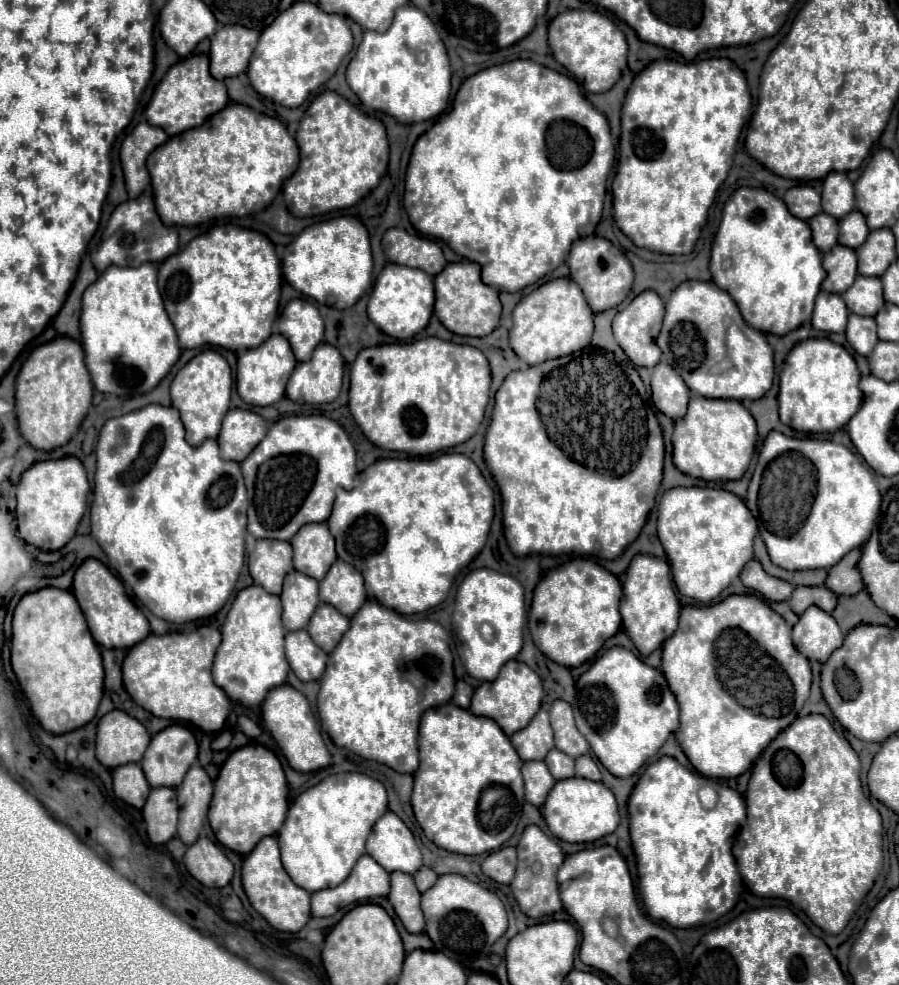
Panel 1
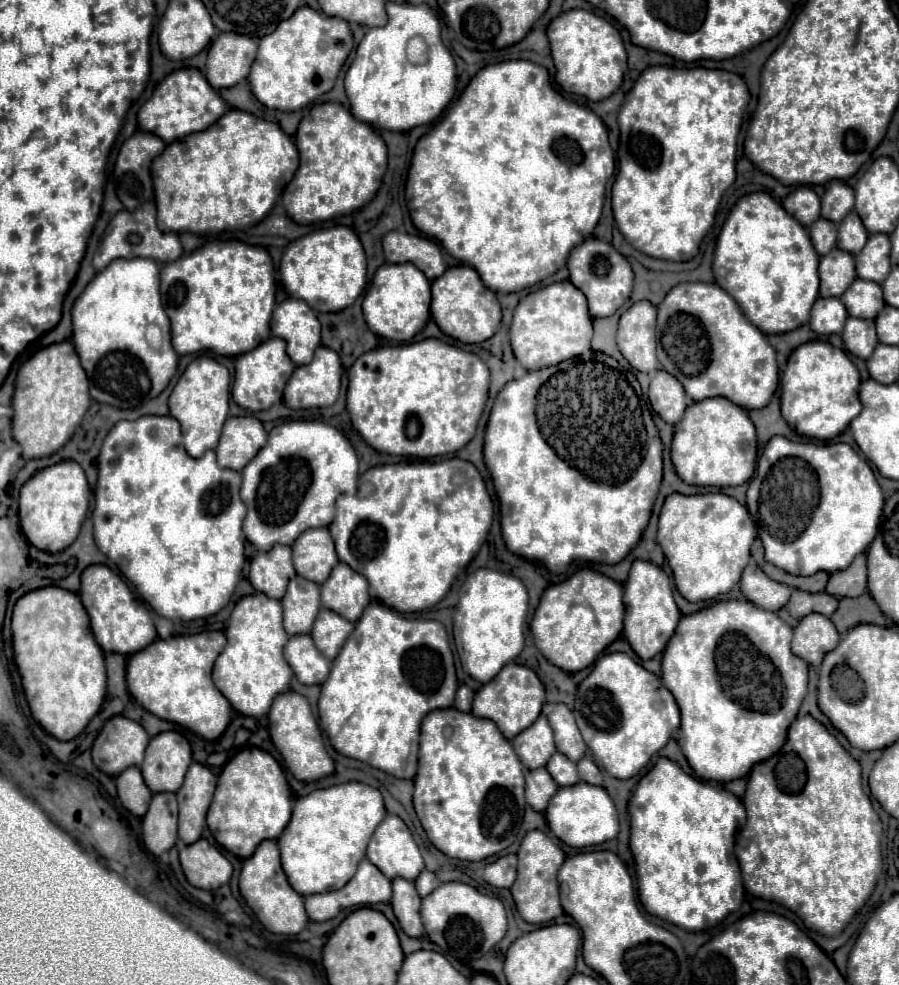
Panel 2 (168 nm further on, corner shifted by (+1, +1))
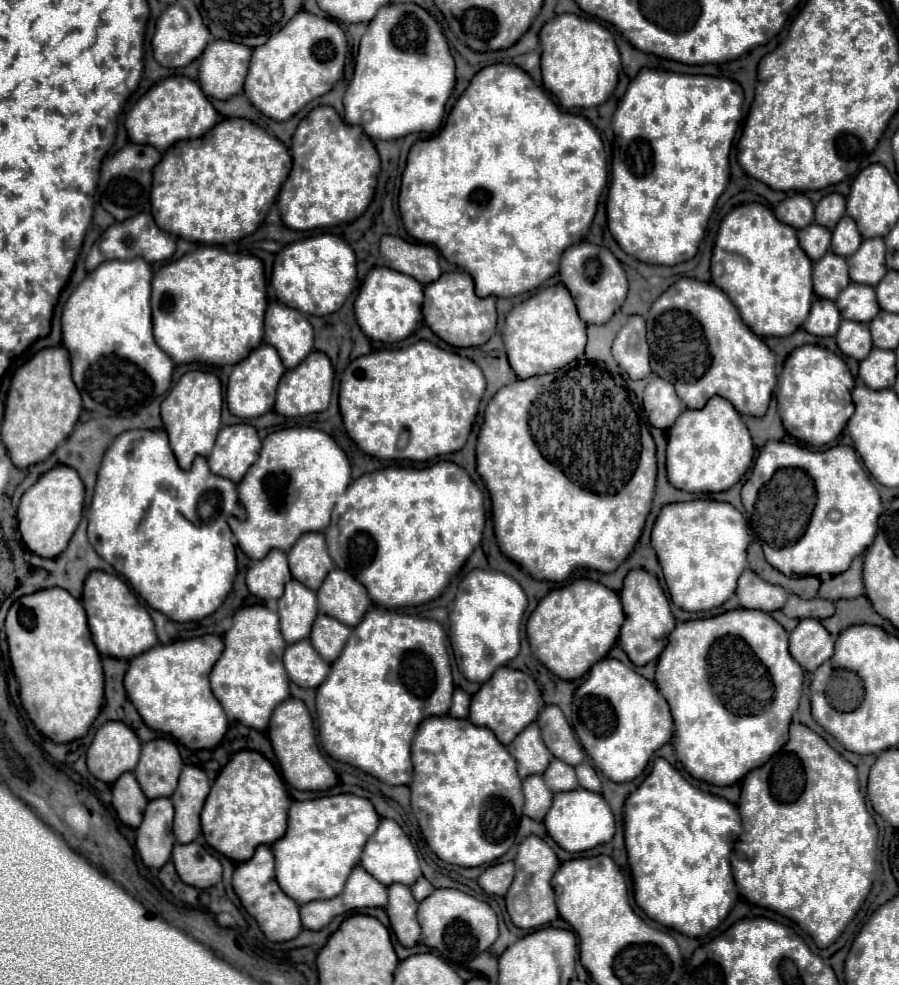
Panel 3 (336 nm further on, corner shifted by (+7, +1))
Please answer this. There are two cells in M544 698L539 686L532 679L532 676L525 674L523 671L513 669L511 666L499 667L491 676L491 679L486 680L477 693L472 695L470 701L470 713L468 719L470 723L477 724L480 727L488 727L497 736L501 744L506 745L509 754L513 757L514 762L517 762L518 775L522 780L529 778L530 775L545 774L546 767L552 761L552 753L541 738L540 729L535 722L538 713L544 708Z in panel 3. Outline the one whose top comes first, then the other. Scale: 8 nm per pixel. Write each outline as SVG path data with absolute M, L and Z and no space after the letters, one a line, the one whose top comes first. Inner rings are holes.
M504 666L496 669L491 679L486 680L479 691L472 695L468 719L477 726L488 727L501 744L508 746L525 727L537 720L544 706L542 692L532 676L511 666Z
M536 722L525 727L507 749L514 762L517 762L518 775L522 780L530 775L543 776L552 761L552 753L543 742Z

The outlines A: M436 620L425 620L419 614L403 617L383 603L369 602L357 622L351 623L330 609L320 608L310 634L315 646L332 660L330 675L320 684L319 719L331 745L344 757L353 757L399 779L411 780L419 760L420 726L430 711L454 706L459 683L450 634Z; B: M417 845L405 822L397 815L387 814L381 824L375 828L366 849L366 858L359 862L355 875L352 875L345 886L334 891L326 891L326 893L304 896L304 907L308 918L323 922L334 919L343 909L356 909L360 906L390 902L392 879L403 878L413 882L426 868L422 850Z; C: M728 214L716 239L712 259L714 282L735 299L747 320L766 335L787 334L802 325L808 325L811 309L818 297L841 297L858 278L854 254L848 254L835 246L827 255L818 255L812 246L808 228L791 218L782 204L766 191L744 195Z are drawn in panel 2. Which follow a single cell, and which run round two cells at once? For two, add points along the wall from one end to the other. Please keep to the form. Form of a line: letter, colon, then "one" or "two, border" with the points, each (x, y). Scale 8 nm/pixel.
A: two, border (354, 624), (353, 629), (346, 636), (341, 649), (331, 659)
B: two, border (366, 858), (379, 869), (391, 880)
C: two, border (820, 256), (817, 267), (819, 279), (818, 292), (820, 295)

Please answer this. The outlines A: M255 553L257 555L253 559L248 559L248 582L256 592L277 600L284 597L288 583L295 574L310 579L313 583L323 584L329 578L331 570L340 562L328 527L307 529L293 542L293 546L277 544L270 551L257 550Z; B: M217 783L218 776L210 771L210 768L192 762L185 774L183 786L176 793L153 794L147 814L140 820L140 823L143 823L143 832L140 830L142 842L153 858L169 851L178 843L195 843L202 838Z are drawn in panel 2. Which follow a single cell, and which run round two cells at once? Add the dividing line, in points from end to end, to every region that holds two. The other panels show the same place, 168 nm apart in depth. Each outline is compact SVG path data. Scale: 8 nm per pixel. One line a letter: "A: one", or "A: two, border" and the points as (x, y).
A: two, border (291, 546), (291, 561), (296, 573)
B: two, border (176, 793), (177, 839), (179, 842)

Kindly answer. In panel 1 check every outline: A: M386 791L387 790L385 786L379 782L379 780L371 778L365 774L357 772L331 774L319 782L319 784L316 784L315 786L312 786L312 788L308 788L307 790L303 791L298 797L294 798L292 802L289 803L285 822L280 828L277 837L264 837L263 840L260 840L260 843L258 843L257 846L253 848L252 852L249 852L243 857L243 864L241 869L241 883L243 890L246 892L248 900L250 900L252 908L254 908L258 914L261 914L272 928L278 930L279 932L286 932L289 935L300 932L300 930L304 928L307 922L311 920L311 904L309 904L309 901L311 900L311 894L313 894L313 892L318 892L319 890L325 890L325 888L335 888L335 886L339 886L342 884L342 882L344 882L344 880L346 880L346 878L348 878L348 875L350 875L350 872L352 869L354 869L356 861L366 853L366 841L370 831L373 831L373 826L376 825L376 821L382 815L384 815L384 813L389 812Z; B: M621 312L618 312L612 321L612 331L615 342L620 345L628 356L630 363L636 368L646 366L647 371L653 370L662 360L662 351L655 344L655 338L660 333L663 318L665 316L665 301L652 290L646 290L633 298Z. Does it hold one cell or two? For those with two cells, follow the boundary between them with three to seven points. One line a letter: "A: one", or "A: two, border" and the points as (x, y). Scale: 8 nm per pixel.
A: two, border (277, 837), (280, 861), (287, 875), (310, 895)
B: one

